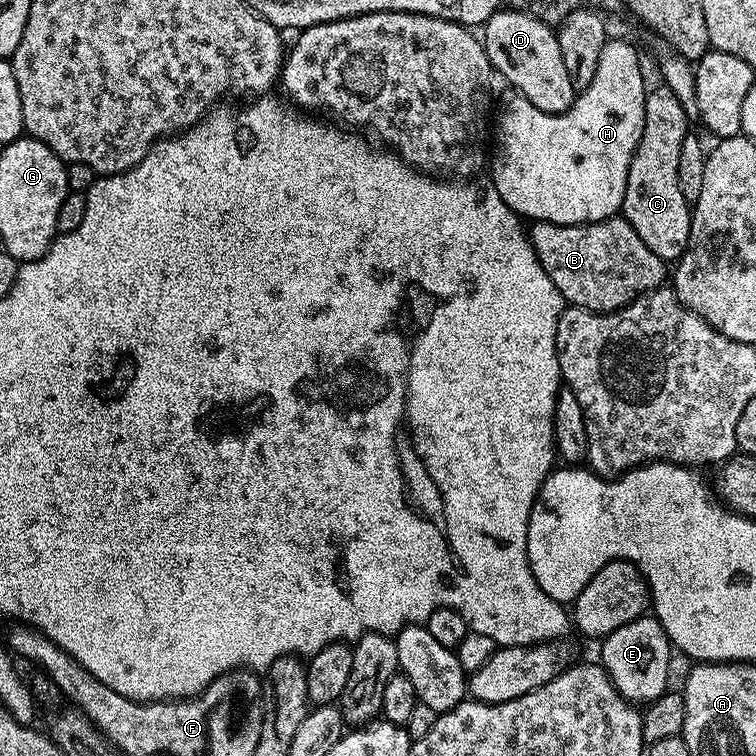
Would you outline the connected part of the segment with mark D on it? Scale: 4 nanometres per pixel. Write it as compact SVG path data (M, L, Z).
M498 10L482 26L482 43L486 54L490 58L493 69L500 72L509 80L515 91L521 92L538 110L543 112L565 112L572 105L574 89L570 82L570 74L566 74L566 62L562 62L560 37L554 31L553 25L543 24L525 12L515 10Z

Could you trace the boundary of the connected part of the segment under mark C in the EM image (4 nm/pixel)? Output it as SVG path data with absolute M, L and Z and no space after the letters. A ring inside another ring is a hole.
M657 86L646 95L646 122L642 138L626 178L626 194L622 215L634 226L638 238L666 262L679 260L690 238L692 209L682 196L678 182L678 158L683 139L690 133L690 117L682 110L682 102L668 88Z

